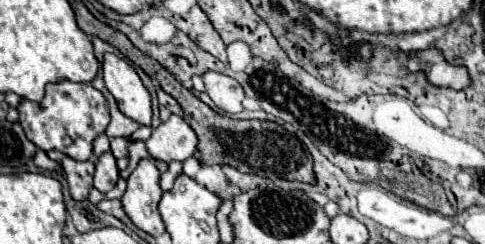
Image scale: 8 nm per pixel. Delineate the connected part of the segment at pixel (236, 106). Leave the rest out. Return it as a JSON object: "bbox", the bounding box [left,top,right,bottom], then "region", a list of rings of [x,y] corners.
{"bbox":[202,70,244,114],"region":[[[212,70],[204,72],[202,78],[204,78],[204,84],[206,84],[208,96],[212,98],[212,102],[220,110],[224,110],[228,114],[242,112],[244,90],[236,80],[232,80],[230,76],[224,76],[220,72],[212,72]]]}

